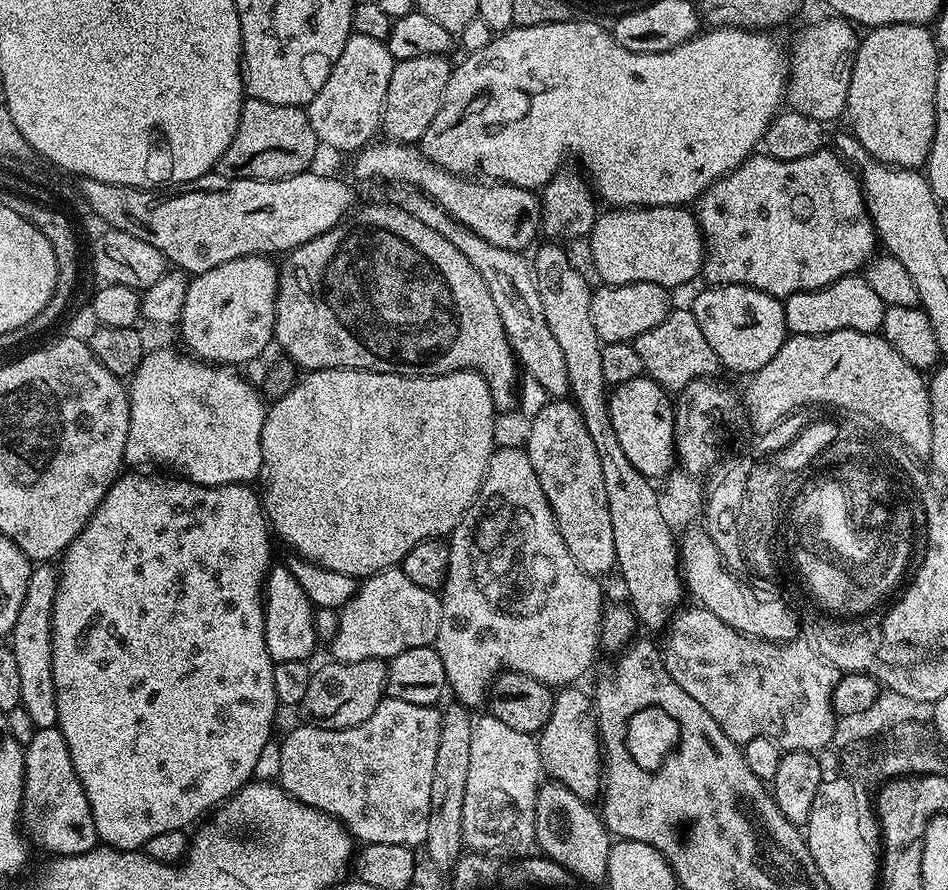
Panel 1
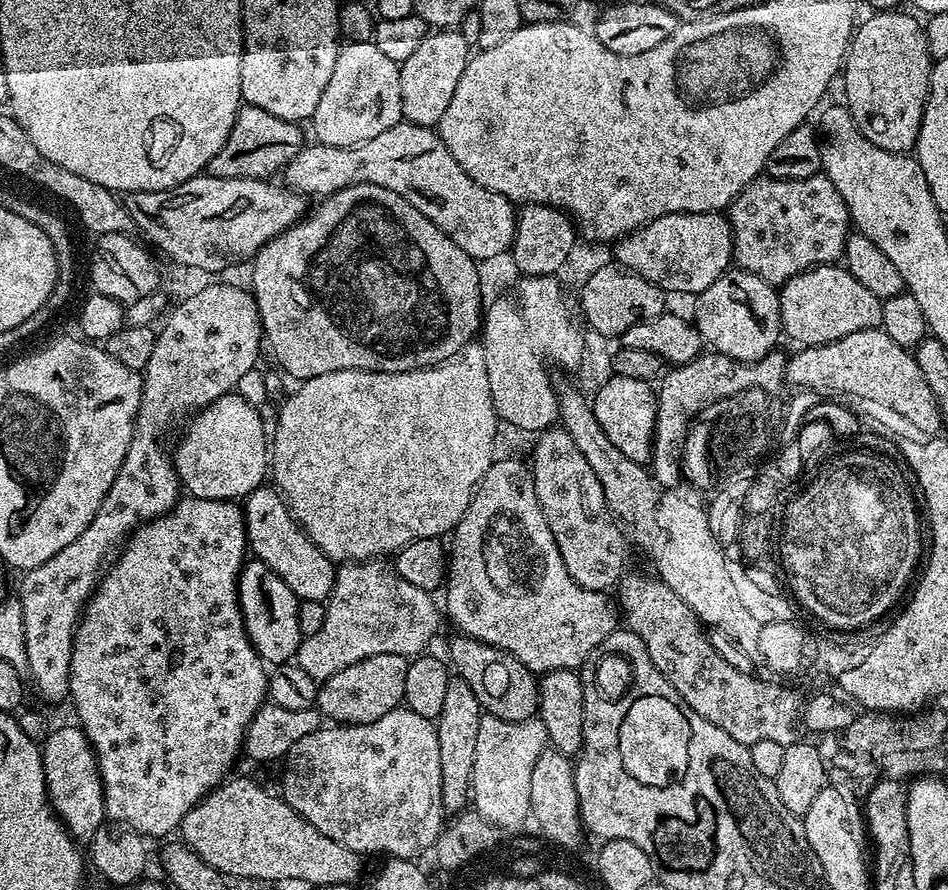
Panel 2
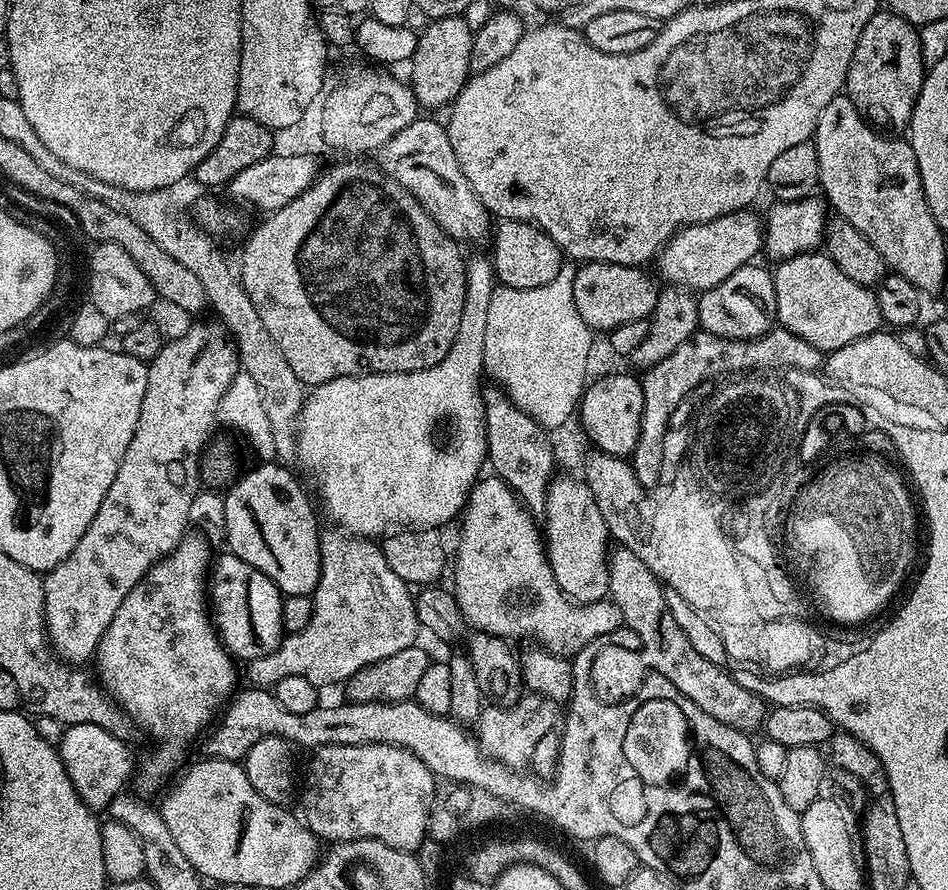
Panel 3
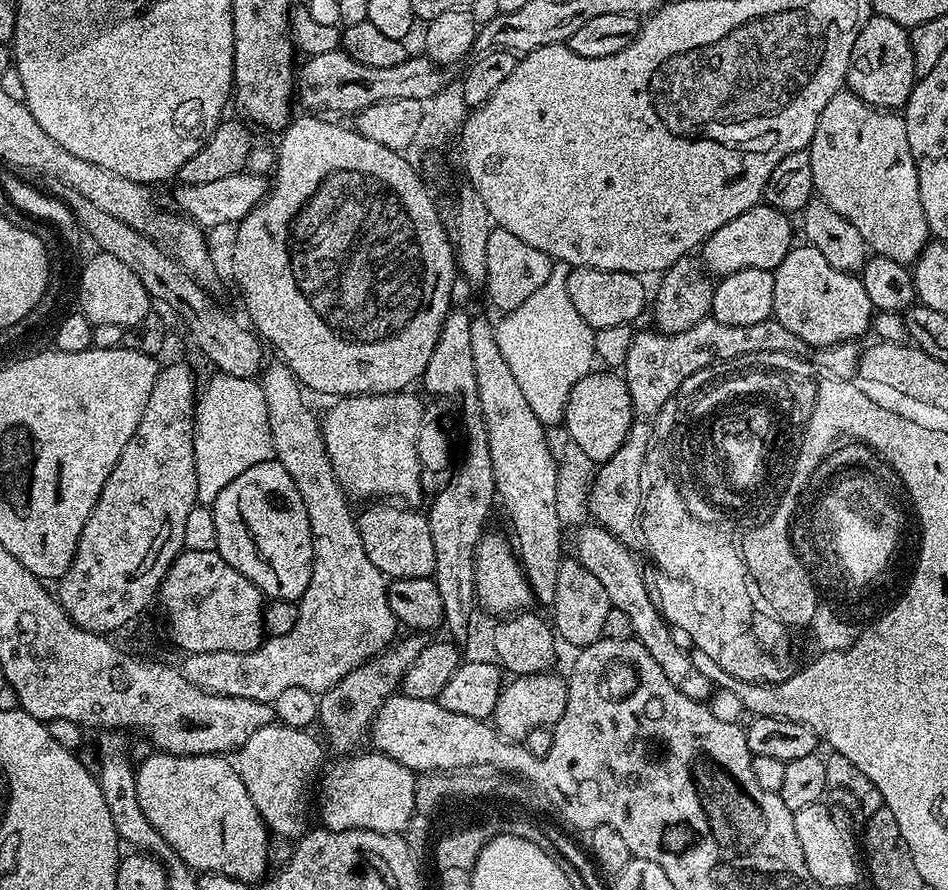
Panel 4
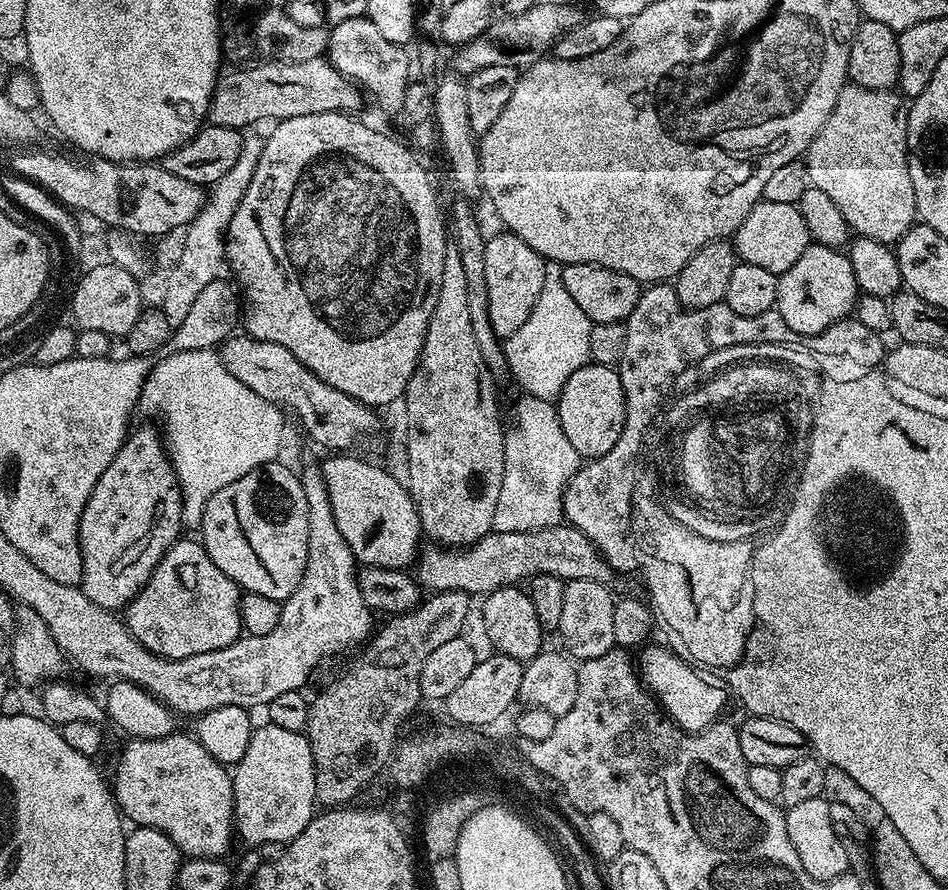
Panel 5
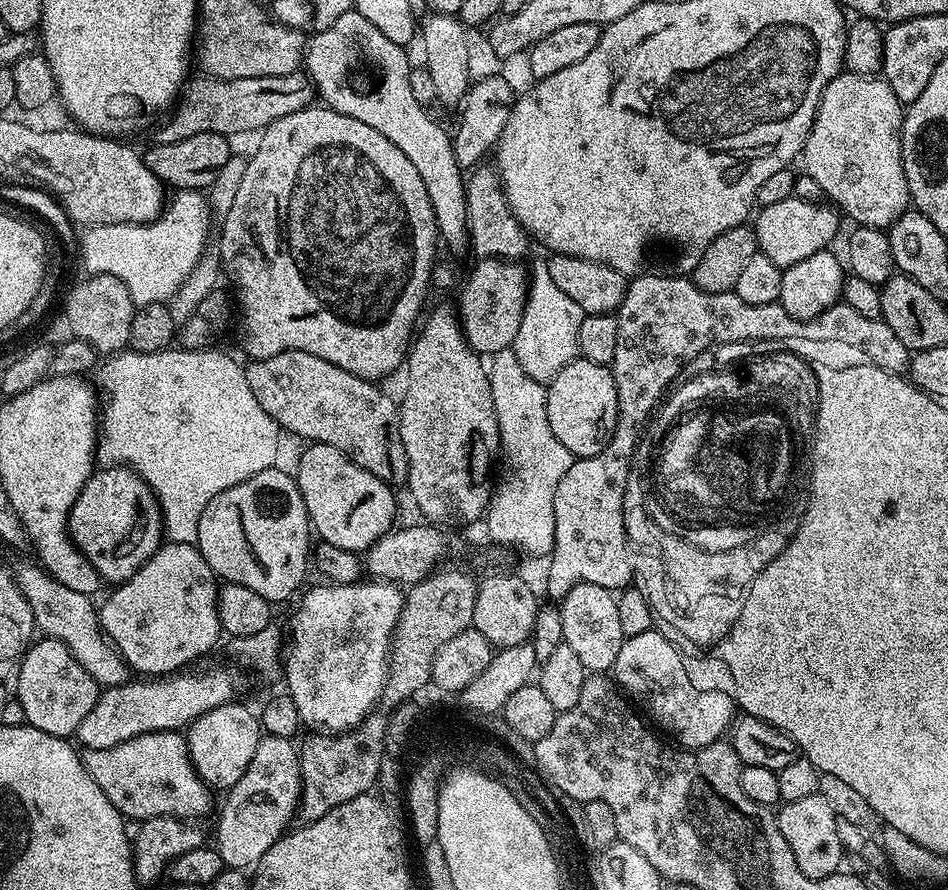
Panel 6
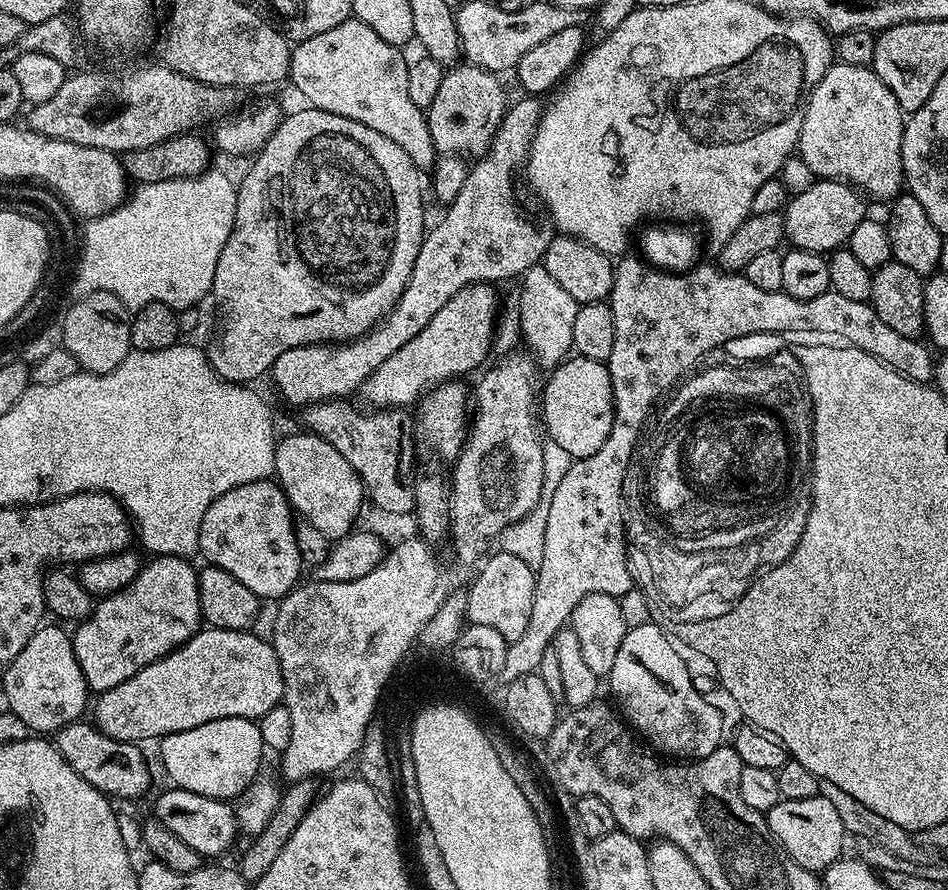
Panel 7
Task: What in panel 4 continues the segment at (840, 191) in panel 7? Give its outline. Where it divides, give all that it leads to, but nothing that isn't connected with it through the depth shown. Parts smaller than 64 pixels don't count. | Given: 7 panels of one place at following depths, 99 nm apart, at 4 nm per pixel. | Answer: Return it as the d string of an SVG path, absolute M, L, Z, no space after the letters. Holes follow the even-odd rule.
M758 203L750 210L738 214L726 226L721 226L710 234L710 238L702 245L702 264L713 277L723 278L738 270L747 268L766 268L775 270L786 258L786 254L794 247L792 240L792 224L789 213L779 212L766 203Z

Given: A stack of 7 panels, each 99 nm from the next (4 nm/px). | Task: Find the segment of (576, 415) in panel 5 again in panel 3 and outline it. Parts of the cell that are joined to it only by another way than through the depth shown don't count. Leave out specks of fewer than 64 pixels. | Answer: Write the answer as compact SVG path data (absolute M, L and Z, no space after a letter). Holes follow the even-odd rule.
M616 372L613 376L604 376L601 380L594 380L585 387L578 409L580 424L589 438L591 447L607 455L631 457L640 437L640 423L642 422L640 381L635 375L627 376L624 372Z

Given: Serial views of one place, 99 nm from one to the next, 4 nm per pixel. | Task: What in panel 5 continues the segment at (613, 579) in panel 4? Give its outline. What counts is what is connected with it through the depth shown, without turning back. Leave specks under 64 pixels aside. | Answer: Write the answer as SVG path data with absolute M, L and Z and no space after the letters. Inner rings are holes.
M567 522L533 532L493 530L481 540L455 550L448 546L428 547L416 557L414 575L421 589L432 592L467 592L483 598L489 592L519 585L533 576L559 576L565 582L598 580L606 585L611 585L614 579L611 566L604 561L596 546L590 543L586 534L582 534L582 530Z

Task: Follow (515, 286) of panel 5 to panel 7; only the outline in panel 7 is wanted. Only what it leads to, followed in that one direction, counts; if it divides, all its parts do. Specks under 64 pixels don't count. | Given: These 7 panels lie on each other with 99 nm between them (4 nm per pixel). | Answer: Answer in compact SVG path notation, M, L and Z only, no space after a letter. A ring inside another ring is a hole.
M485 282L468 284L458 290L458 294L454 294L454 298L450 298L450 302L446 302L446 306L442 306L442 310L438 310L438 314L434 314L434 318L430 318L426 326L422 326L421 332L415 338L410 338L406 346L390 354L390 358L386 358L386 362L382 362L382 366L378 366L378 370L374 370L374 374L370 374L370 378L360 384L358 396L368 403L365 405L376 410L389 406L408 406L404 404L412 406L437 385L455 378L464 378L467 372L474 371L487 358L488 351L492 348L492 335L496 332L496 311L500 308L500 300L492 288L495 287Z

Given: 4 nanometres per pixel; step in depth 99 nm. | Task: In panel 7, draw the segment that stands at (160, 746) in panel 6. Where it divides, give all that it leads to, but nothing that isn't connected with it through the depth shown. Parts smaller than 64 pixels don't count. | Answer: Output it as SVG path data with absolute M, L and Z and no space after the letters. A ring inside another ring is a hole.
M84 723L68 724L54 733L54 743L62 758L66 758L66 762L70 762L74 771L82 774L82 778L86 778L90 786L94 786L109 798L117 801L132 800L135 796L142 795L152 776L148 773L148 764L144 761L143 754L140 753L141 745L127 740L115 740L100 731L95 723Z

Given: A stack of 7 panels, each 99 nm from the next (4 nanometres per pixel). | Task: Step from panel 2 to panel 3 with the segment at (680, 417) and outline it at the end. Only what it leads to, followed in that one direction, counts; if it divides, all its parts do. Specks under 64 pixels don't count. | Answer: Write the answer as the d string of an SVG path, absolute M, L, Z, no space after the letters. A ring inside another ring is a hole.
M773 326L766 334L753 340L731 340L718 338L709 332L698 330L674 354L662 358L653 368L643 369L639 377L642 386L642 422L636 449L632 451L630 463L636 472L637 481L645 489L652 488L660 481L660 471L664 461L664 443L668 437L671 416L679 404L687 399L700 384L712 382L715 376L727 372L752 374L755 368L794 369L819 373L825 363L825 353L818 351L806 338L798 338L783 326Z

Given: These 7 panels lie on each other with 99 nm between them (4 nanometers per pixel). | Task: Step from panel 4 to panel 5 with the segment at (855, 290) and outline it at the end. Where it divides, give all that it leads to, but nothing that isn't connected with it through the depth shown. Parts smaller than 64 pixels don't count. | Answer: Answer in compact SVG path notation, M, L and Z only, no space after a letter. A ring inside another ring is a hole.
M812 242L802 254L802 258L798 258L798 262L790 266L790 270L786 270L779 276L775 311L780 312L782 318L786 318L786 326L790 326L790 330L794 330L802 338L807 338L817 336L819 332L825 332L830 326L834 326L834 322L849 319L853 315L857 299L858 289L854 278L854 266L850 266L848 255L839 248Z

